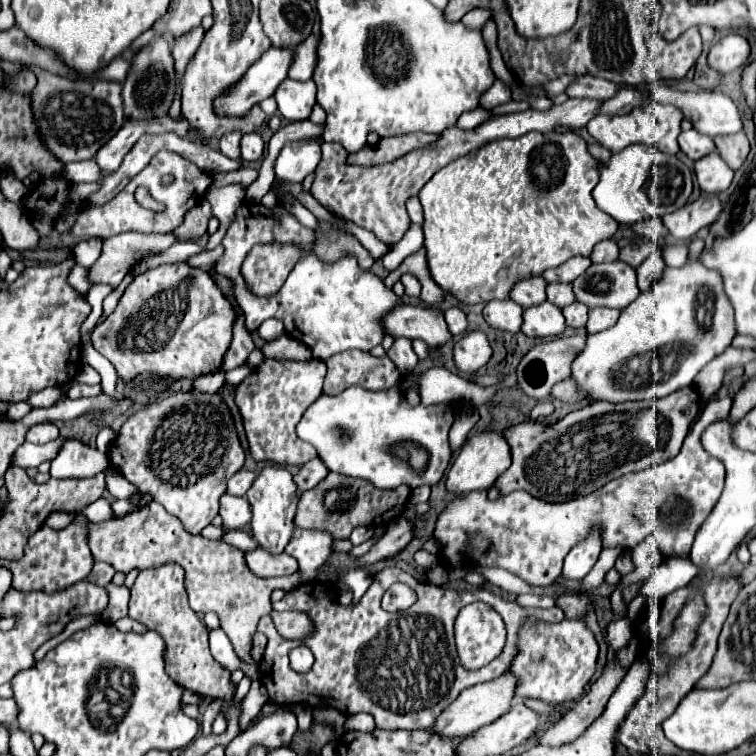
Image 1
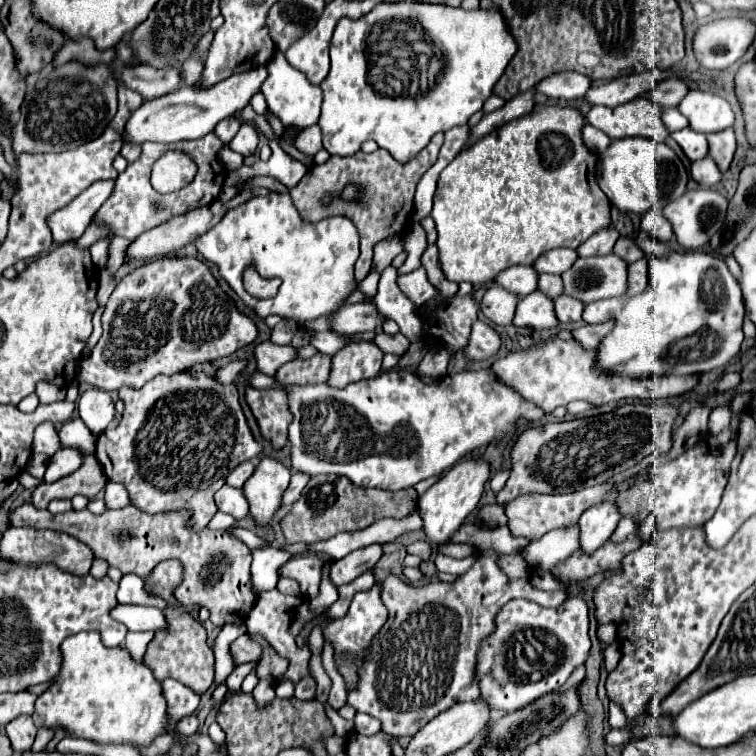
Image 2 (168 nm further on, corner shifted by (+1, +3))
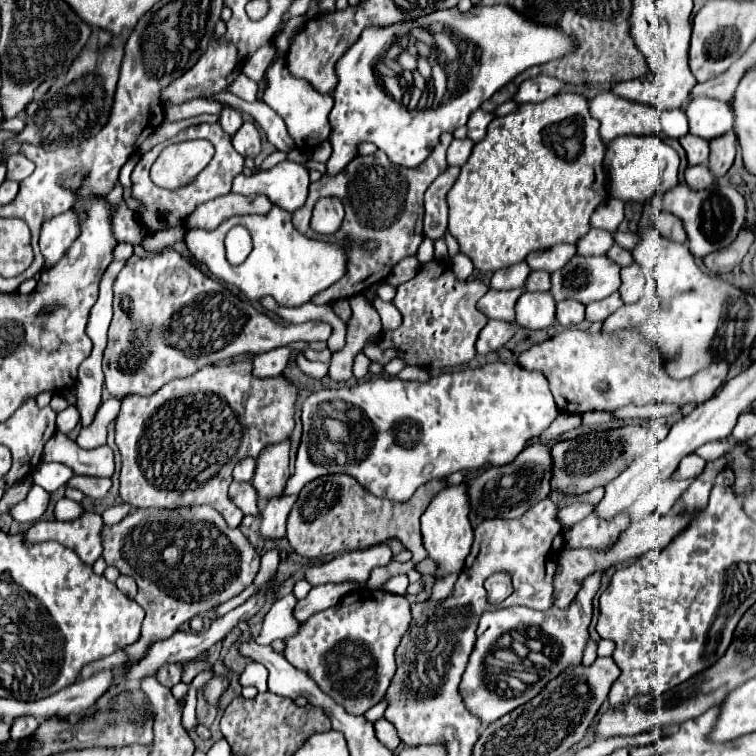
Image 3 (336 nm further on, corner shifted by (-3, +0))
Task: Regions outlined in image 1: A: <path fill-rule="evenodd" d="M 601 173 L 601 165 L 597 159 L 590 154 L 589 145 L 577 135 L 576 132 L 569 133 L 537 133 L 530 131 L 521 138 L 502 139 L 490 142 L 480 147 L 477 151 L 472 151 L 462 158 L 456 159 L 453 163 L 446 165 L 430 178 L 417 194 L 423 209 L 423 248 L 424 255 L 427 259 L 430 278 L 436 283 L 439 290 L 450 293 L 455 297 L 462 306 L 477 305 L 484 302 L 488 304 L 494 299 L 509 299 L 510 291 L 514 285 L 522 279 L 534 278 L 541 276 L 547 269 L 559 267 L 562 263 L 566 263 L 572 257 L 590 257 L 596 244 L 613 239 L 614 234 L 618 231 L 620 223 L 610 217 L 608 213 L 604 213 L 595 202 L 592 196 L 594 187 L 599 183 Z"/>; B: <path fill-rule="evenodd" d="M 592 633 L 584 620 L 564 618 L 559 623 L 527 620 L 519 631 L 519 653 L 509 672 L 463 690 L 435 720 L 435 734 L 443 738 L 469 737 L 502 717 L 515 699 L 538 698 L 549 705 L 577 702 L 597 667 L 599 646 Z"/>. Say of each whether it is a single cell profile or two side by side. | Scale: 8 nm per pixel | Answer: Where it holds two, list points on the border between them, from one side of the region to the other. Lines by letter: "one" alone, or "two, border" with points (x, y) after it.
A: one
B: two, border (509, 672), (511, 671), (518, 678), (518, 684), (514, 690), (516, 698)

